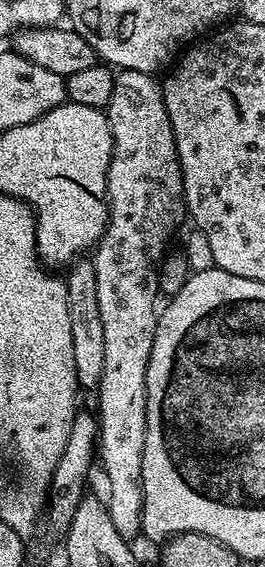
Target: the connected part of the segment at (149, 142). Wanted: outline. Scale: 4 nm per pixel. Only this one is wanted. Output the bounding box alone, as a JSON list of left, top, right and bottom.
[94,70,186,540]

